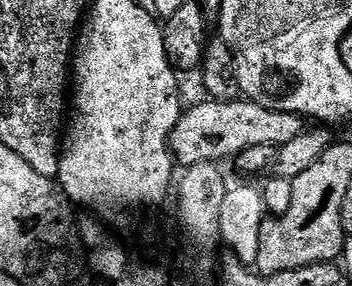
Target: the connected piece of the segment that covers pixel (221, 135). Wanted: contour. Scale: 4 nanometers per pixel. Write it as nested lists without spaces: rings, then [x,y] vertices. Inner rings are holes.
[[[204,98],[201,104],[181,111],[180,120],[172,131],[172,155],[181,169],[187,170],[199,164],[215,164],[231,161],[250,146],[270,147],[279,150],[286,142],[294,142],[306,131],[306,120],[292,112],[284,112],[279,106],[267,108],[267,103],[237,98],[213,100]]]

